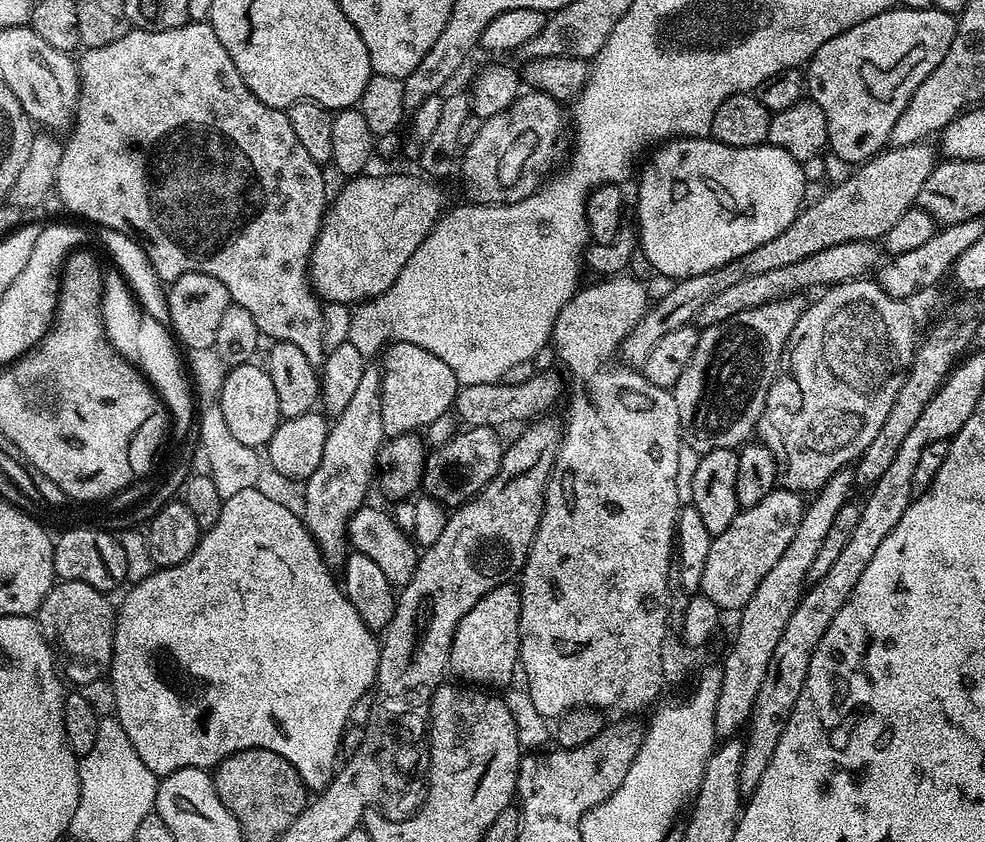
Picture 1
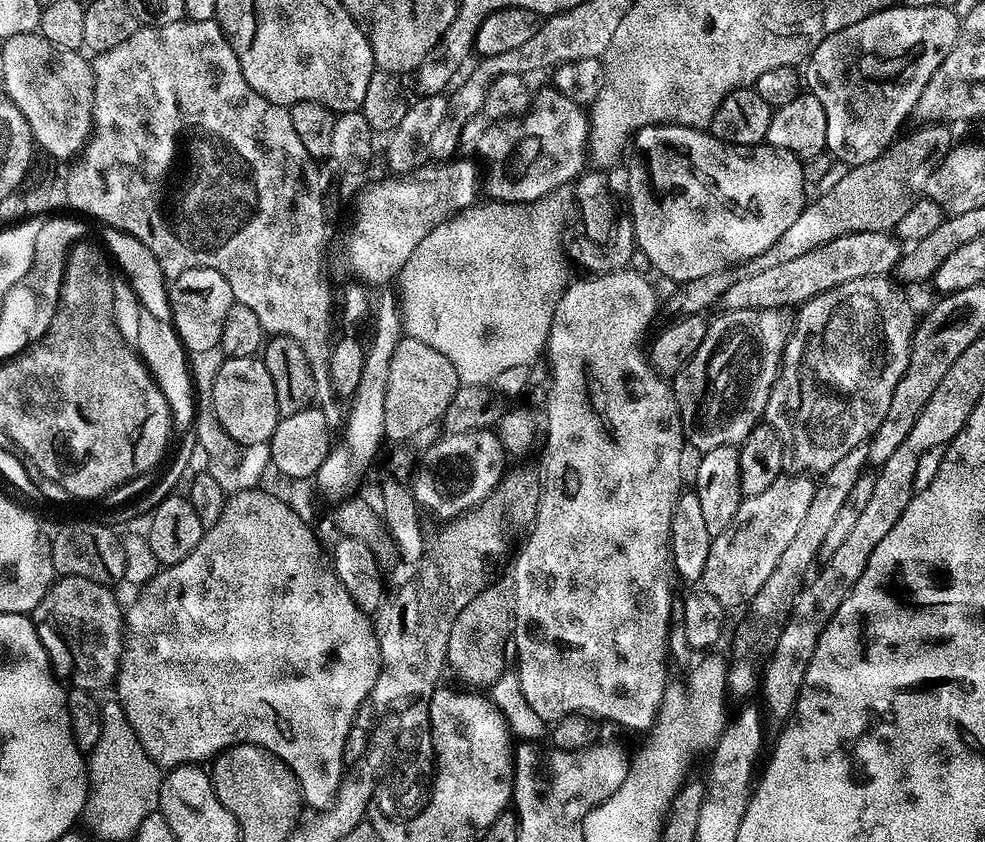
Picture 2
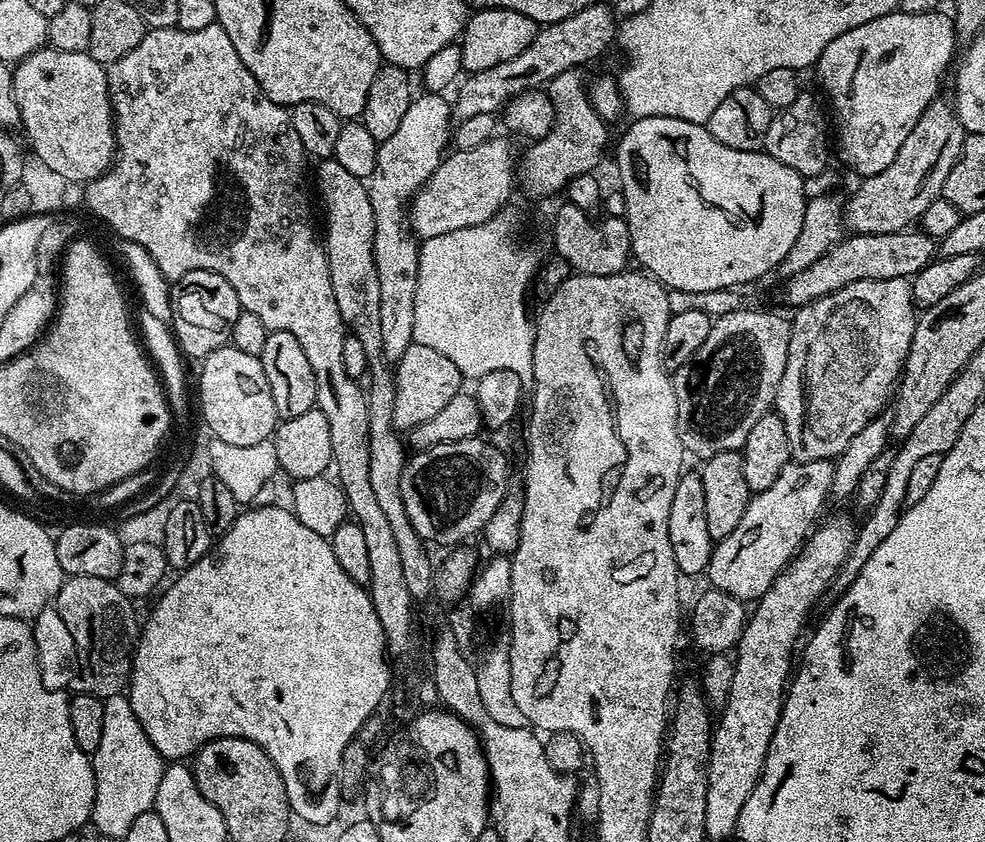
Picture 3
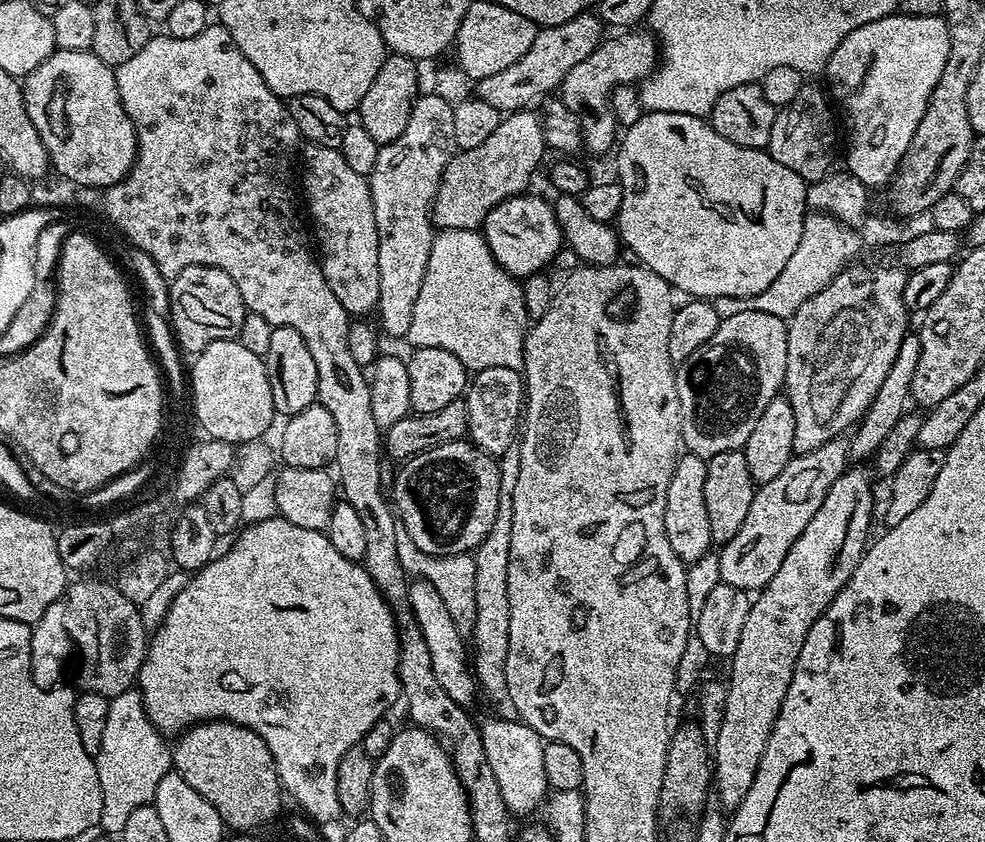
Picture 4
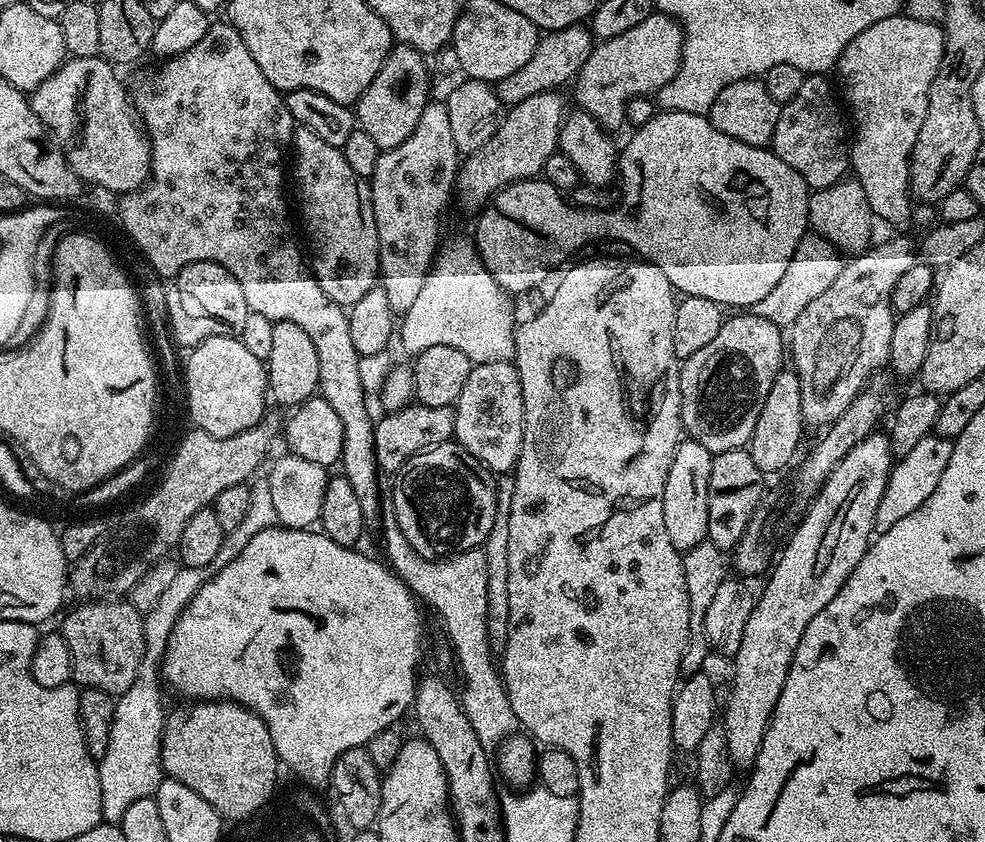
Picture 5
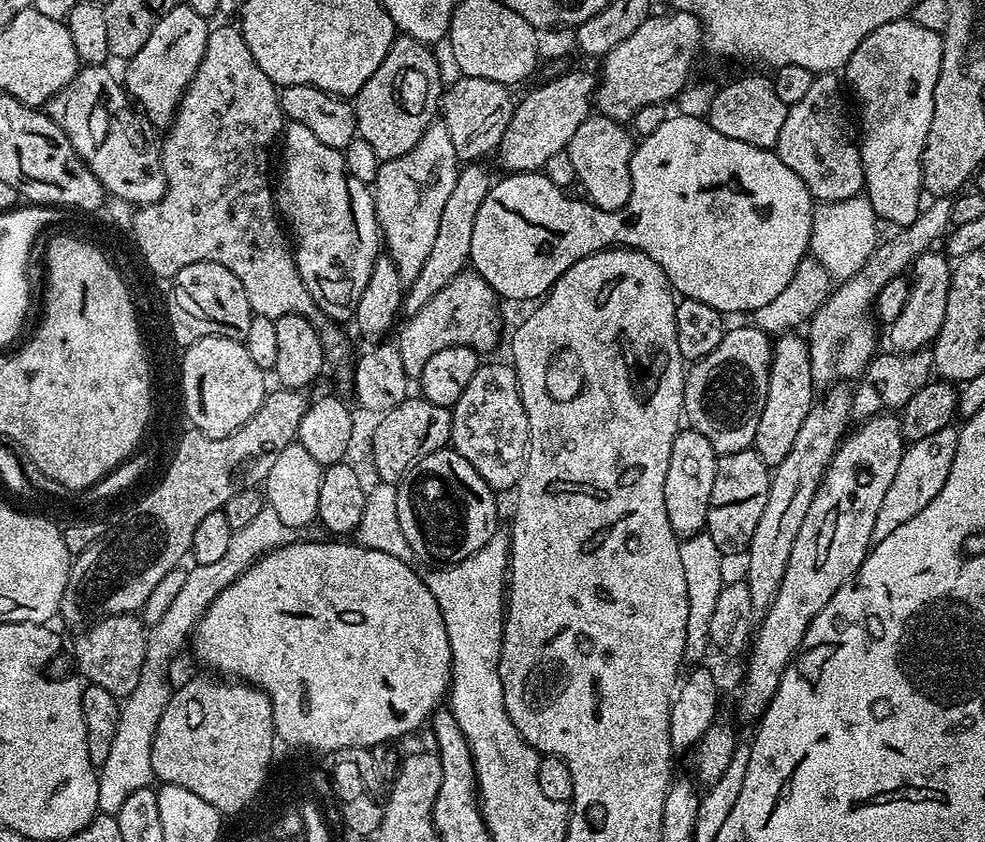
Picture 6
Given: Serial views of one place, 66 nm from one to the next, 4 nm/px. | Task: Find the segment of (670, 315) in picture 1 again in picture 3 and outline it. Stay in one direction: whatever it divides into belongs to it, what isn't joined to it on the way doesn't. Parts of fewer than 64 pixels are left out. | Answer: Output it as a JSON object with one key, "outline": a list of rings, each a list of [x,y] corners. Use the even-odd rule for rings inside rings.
{"outline":[[[937,98],[926,106],[922,118],[910,130],[906,142],[902,142],[894,162],[873,176],[865,176],[843,205],[843,219],[853,233],[890,234],[911,229],[920,216],[944,190],[946,177],[954,170],[960,151],[964,148],[965,130],[955,107],[943,98]]]}

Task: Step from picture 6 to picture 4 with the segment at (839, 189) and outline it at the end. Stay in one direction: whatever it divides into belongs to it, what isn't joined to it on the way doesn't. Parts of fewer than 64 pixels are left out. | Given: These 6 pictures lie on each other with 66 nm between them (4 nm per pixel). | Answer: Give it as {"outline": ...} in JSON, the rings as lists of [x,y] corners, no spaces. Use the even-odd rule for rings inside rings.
{"outline":[[[812,82],[805,83],[802,90],[798,90],[798,98],[786,107],[779,109],[774,118],[774,130],[770,130],[770,142],[766,149],[774,158],[774,162],[782,162],[786,170],[794,170],[805,182],[820,180],[833,171],[832,155],[836,152],[836,120],[832,117],[832,108],[824,97],[820,88],[815,88]]]}

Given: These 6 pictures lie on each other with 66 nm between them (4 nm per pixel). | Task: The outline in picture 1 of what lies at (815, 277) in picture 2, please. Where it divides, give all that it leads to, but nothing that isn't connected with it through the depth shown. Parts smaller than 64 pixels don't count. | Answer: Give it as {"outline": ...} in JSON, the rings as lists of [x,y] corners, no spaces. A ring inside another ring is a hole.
{"outline":[[[855,240],[838,246],[830,246],[826,250],[818,250],[818,254],[810,254],[810,258],[802,258],[802,262],[793,262],[791,266],[782,266],[779,270],[766,270],[766,274],[754,274],[754,278],[745,278],[722,290],[722,294],[714,294],[702,310],[698,310],[694,321],[697,329],[703,330],[726,322],[726,318],[734,318],[734,314],[742,314],[742,310],[757,308],[769,304],[771,300],[782,300],[793,297],[796,292],[806,288],[819,289],[821,286],[844,284],[847,280],[859,280],[867,277],[877,267],[876,252],[866,240]]]}

